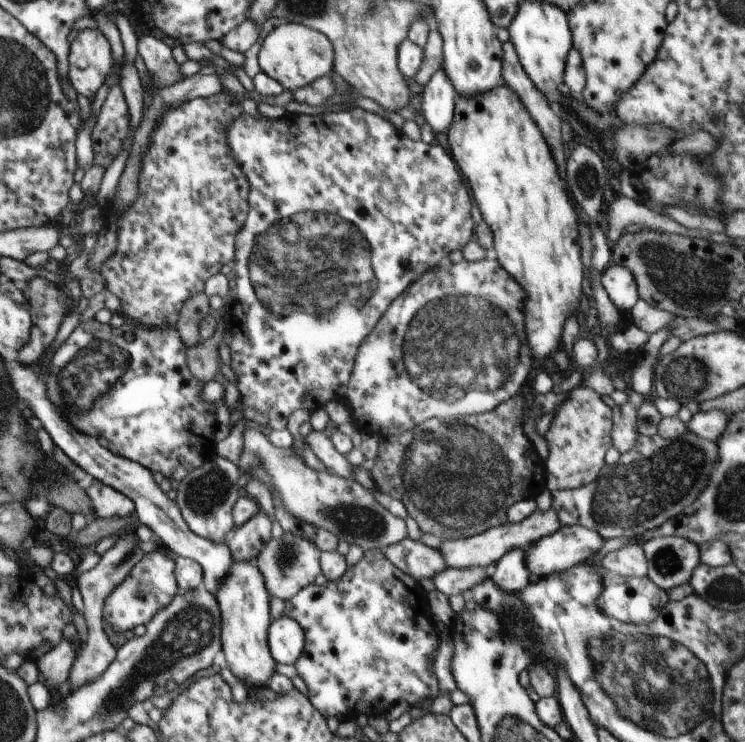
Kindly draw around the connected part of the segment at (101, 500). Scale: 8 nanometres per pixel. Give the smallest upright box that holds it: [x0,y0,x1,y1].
[86,480,135,519]

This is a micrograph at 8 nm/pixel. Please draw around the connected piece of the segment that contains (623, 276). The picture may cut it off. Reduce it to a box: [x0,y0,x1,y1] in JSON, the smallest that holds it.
[601,265,640,312]

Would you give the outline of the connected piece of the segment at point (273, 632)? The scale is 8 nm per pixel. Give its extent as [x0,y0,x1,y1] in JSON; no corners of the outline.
[268,614,305,664]

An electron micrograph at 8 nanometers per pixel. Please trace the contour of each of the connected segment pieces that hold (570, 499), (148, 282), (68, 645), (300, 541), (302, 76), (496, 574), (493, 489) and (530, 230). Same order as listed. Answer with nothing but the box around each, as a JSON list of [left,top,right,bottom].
[[551,434,718,540],[100,88,250,328],[35,637,76,691],[256,531,321,600],[258,22,335,91],[492,548,530,592],[369,395,547,542],[448,83,584,363]]

